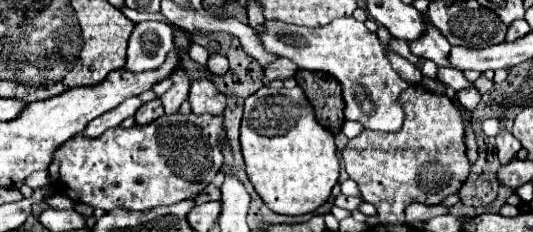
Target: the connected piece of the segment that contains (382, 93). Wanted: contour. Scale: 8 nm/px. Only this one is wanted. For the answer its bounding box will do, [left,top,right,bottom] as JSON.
[254,17,408,131]

